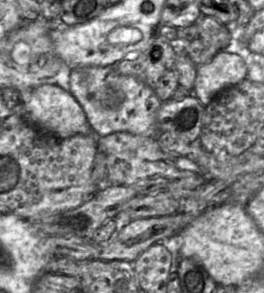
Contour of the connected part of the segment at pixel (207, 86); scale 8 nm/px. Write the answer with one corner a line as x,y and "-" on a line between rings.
221,50
209,62
197,66
192,93
206,107
221,91
241,82
246,77
247,66
244,60
236,53

